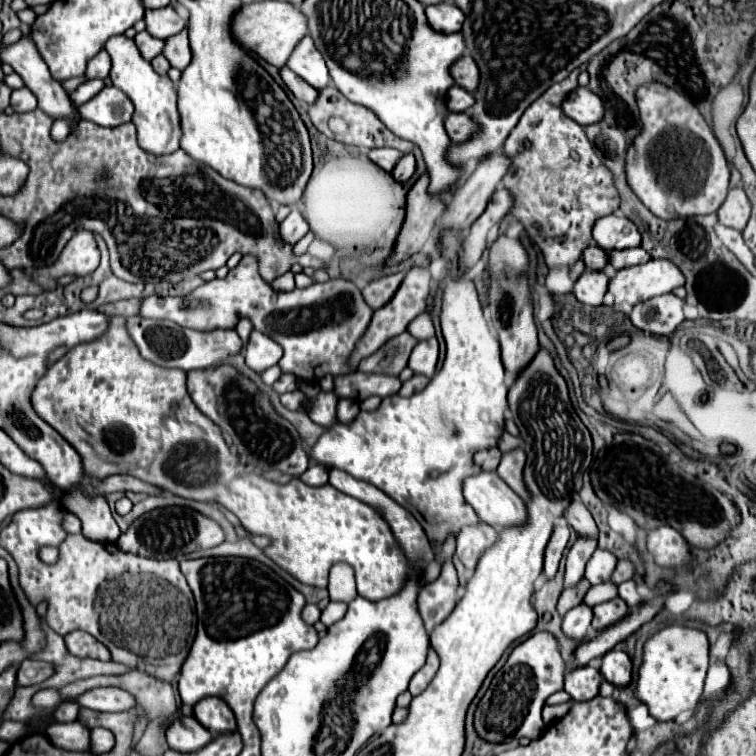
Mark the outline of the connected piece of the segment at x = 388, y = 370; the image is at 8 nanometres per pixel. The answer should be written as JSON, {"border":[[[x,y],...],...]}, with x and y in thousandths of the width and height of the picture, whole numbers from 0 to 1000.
{"border":[[[533,439],[520,450],[512,450],[493,471],[478,476],[475,489],[525,497],[538,484],[541,468],[549,455],[552,455],[552,447],[546,447],[541,439]]]}

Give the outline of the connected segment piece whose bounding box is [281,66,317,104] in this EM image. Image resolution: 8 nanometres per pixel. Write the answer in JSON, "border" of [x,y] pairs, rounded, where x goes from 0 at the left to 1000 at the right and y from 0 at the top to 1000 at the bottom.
{"border":[[[380,87],[372,90],[372,103],[396,132],[401,132],[406,138],[414,138],[414,132],[419,132],[419,119],[414,114],[409,114],[403,106],[398,106],[393,98],[388,98]]]}

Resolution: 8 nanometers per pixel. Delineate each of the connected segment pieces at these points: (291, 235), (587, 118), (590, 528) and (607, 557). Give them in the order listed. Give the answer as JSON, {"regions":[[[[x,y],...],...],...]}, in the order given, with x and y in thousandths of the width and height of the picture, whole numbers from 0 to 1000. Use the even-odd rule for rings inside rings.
{"regions":[[[[388,272],[388,278],[382,280],[382,286],[372,294],[372,312],[377,320],[390,323],[393,317],[398,317],[406,307],[409,307],[409,296],[403,294],[403,288],[398,286],[398,280]]],[[[779,116],[758,119],[750,127],[750,132],[745,135],[745,146],[753,156],[758,156],[769,167],[790,164],[800,153],[800,143],[798,143],[795,130],[787,122],[782,122]]],[[[758,664],[753,669],[753,675],[750,675],[750,690],[761,698],[761,704],[769,712],[776,712],[776,714],[790,714],[792,712],[790,693],[787,693],[782,677],[769,664]]],[[[787,728],[784,735],[776,743],[776,754],[774,754],[774,765],[787,775],[787,772],[798,772],[806,767],[811,751],[816,746],[816,738],[803,730],[803,728]]]]}

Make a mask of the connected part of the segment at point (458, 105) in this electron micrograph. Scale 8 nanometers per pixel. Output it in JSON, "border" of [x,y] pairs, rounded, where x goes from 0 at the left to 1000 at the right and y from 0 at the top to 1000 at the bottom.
{"border":[[[599,114],[599,116],[591,122],[591,143],[594,143],[597,148],[618,148],[626,138],[628,138],[626,124],[618,122],[618,119],[610,116],[610,114]]]}

